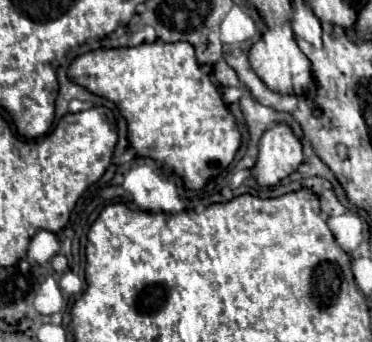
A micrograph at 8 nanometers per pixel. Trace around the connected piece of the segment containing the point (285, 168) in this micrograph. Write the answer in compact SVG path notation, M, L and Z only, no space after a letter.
M288 124L266 130L258 148L258 162L252 168L252 176L260 186L278 184L304 162L304 146Z

